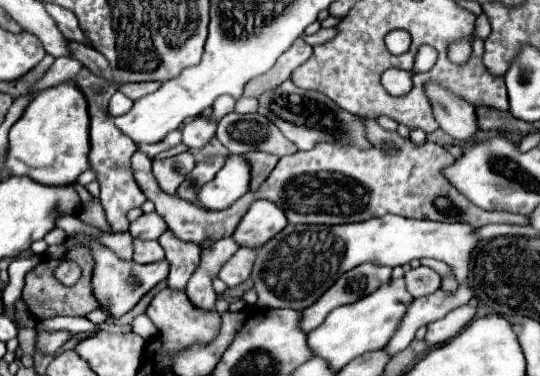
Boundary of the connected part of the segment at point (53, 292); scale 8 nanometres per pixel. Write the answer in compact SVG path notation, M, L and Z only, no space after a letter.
M80 246L80 248L70 250L70 256L82 268L82 278L74 286L64 286L54 278L54 268L56 268L58 260L46 258L26 274L26 286L22 292L22 300L26 302L26 306L34 318L44 320L44 318L52 318L52 316L86 316L90 310L98 308L96 298L92 296L92 284L90 284L90 276L92 276L92 268L94 268L92 254Z

